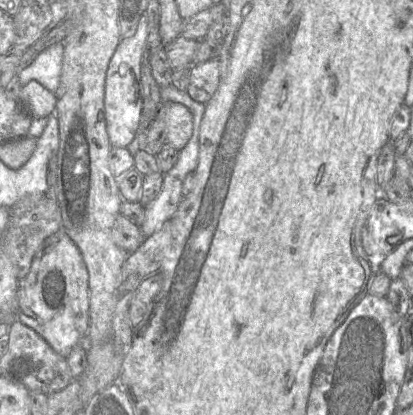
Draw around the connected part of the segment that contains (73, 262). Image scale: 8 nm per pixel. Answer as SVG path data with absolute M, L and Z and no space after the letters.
M63 229L49 236L34 257L31 268L18 288L18 320L35 330L52 349L67 358L72 349L88 338L90 288L89 273L77 245Z

